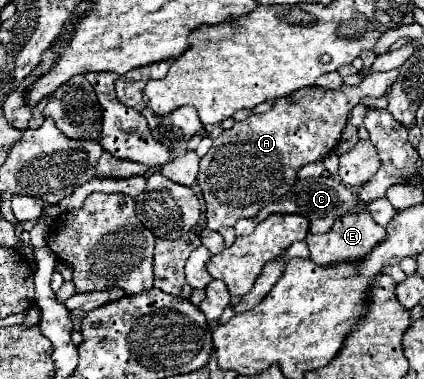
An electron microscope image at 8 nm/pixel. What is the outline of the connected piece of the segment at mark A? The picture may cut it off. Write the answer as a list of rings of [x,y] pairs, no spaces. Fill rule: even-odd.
[[[393,69],[388,73],[372,73],[364,77],[362,83],[356,87],[342,85],[340,89],[334,89],[334,91],[322,89],[322,87],[304,87],[304,89],[294,91],[292,95],[276,99],[270,111],[262,115],[252,113],[248,119],[224,131],[218,139],[214,139],[206,157],[200,159],[198,183],[202,187],[204,201],[206,201],[206,227],[212,231],[218,231],[220,225],[234,227],[238,219],[252,219],[262,207],[282,199],[292,187],[292,183],[296,183],[296,171],[300,167],[304,167],[306,163],[324,159],[334,149],[334,145],[340,141],[342,129],[346,127],[348,113],[364,97],[382,97],[386,89],[396,81],[398,75],[398,69]]]

